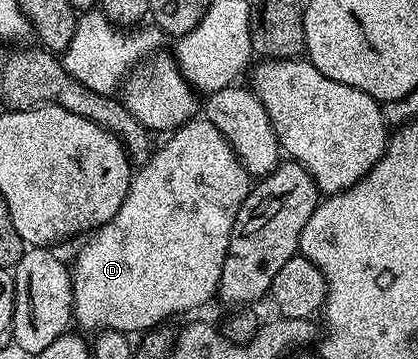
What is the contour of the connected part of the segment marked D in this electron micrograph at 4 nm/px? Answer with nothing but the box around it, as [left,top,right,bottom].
[71,118,251,334]

